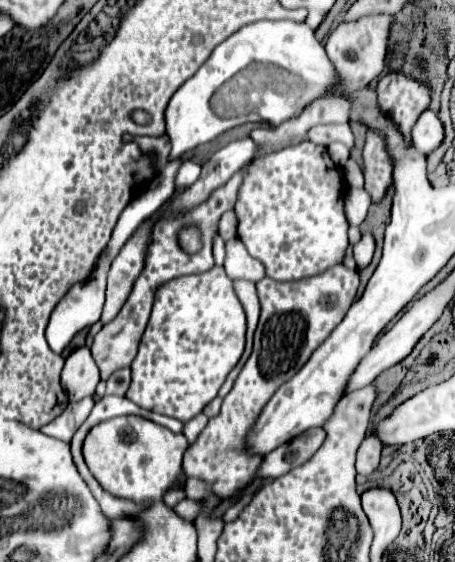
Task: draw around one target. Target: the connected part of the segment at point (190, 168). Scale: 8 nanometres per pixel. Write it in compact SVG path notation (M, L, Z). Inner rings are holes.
M186 159L182 163L178 175L176 175L176 185L178 187L190 187L198 177L200 177L200 165L196 165L190 159Z

